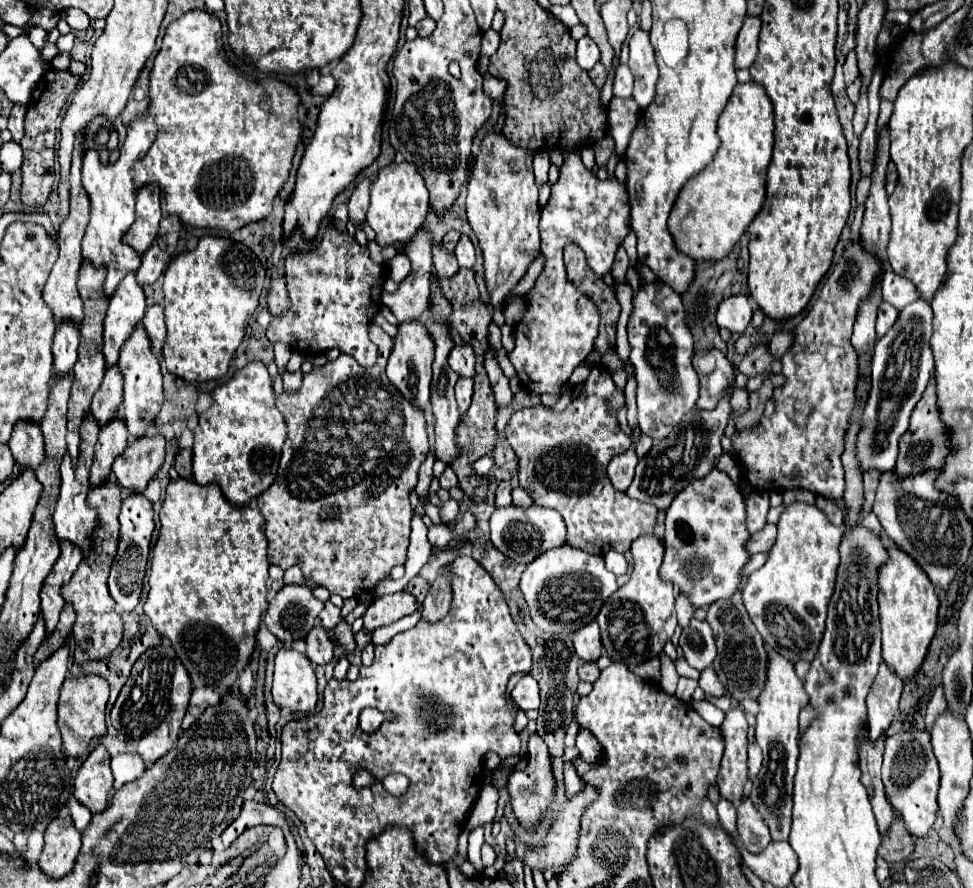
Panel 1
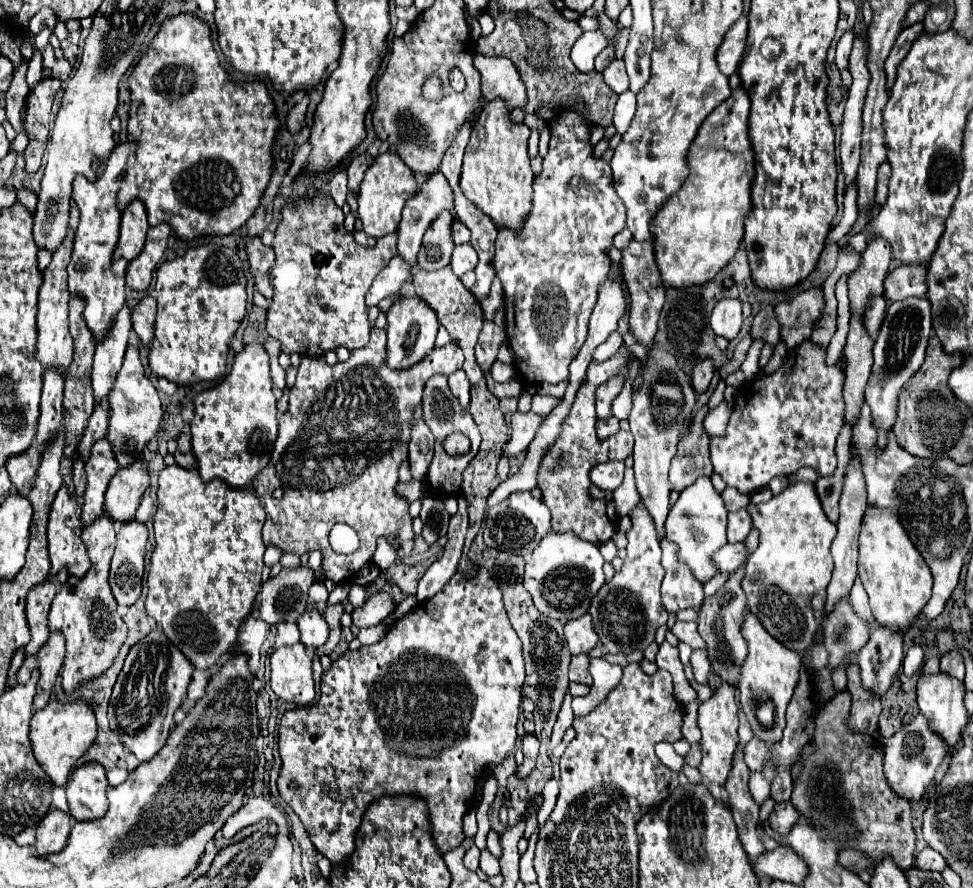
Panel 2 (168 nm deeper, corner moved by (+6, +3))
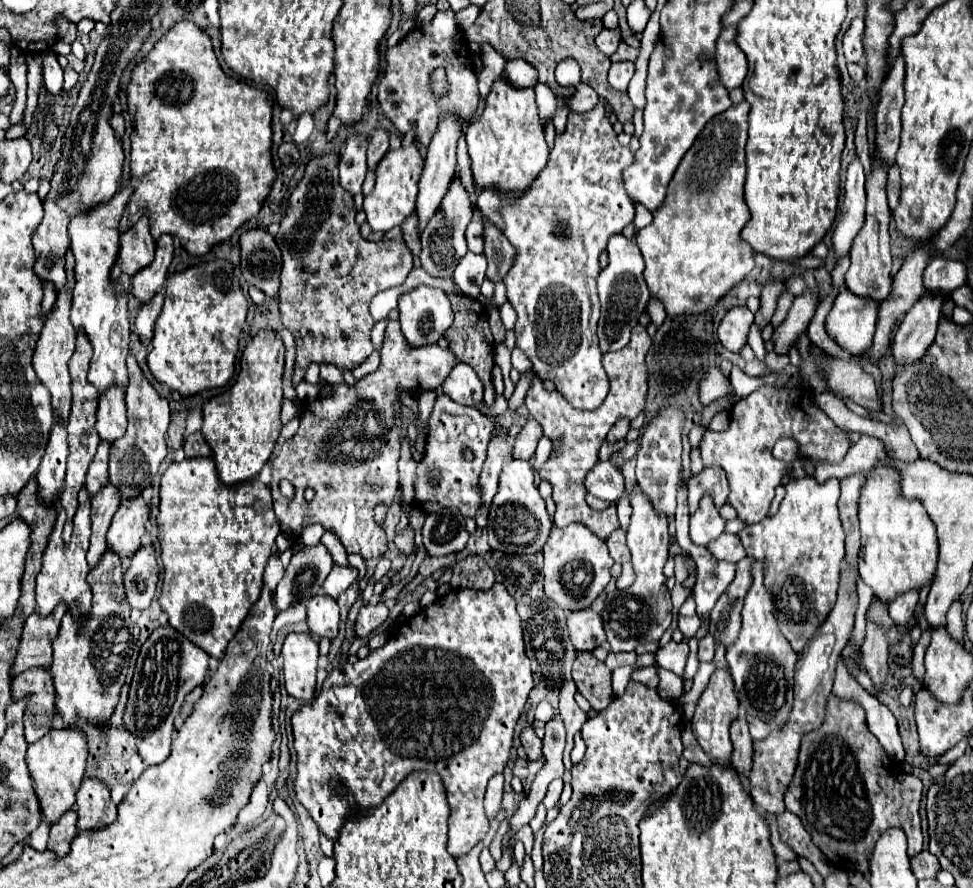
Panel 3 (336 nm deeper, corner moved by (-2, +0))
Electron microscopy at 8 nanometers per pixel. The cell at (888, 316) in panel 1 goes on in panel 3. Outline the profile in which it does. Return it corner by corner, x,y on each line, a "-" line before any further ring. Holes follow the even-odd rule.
841,291
825,321
829,337
851,355
867,351
873,345
879,305
875,299

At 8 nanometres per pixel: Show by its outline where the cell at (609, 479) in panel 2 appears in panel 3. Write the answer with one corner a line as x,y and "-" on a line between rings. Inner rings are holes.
601,461
589,471
585,479
585,487
591,495
615,503
625,493
625,479
621,469
615,467
615,463

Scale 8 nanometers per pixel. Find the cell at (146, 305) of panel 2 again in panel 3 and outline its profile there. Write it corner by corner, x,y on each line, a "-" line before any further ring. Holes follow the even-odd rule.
157,293
149,303
145,303
141,307
141,311
135,319
135,329
137,329
137,333
141,337
141,343
145,347
151,345
151,341
153,341
153,327
155,327
155,321
157,321
159,313
161,313
161,307
163,307
163,295

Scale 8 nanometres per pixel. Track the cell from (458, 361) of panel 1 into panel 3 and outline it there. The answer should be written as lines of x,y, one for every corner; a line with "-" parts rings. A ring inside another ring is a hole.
391,319
377,371
365,375
355,385
327,383
333,391
305,403
297,435
281,439
281,453
271,461
273,509
281,533
295,539
305,527
321,523
325,531
333,531
339,537
347,555
357,553
363,559
383,557
387,551
387,535
383,525
373,519
373,513
377,505
391,507
399,491
397,461
403,443
403,429
399,427
403,403
399,393
439,389
457,363
455,353
439,345
407,351
399,321
-
281,479
289,479
297,489
291,503
279,493
277,483
-
307,489
313,489
311,499
305,497

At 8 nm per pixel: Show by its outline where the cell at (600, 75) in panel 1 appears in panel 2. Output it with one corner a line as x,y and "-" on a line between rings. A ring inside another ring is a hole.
609,44
609,46
595,58
595,70
597,70
597,72
603,72
613,60
615,60
615,44

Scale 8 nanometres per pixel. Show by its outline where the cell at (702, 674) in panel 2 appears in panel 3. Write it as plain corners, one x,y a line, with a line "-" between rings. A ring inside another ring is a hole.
705,635
705,637
699,641
699,661
701,661
701,663
713,661
713,653
715,653
715,641
713,641
711,635

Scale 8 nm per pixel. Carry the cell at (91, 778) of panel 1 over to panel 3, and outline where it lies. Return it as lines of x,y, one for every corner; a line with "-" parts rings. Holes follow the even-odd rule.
91,777
83,779
77,791
77,815
79,829
99,829
117,819
117,807
103,781

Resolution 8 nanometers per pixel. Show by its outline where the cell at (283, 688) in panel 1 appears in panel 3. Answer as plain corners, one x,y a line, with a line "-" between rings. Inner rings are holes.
291,633
283,643
283,657
287,693
299,701
313,701
319,643
309,633

